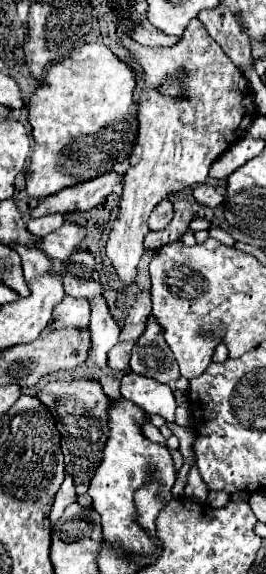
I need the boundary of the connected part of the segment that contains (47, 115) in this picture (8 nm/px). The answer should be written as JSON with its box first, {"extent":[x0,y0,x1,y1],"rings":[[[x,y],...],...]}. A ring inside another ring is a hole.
{"extent":[27,43,137,197],"rings":[[[87,43],[75,49],[61,63],[49,67],[41,87],[31,95],[29,101],[29,123],[33,127],[35,141],[31,165],[27,171],[29,197],[53,195],[65,187],[109,173],[117,163],[129,159],[137,139],[135,85],[135,71],[103,43]]]}

